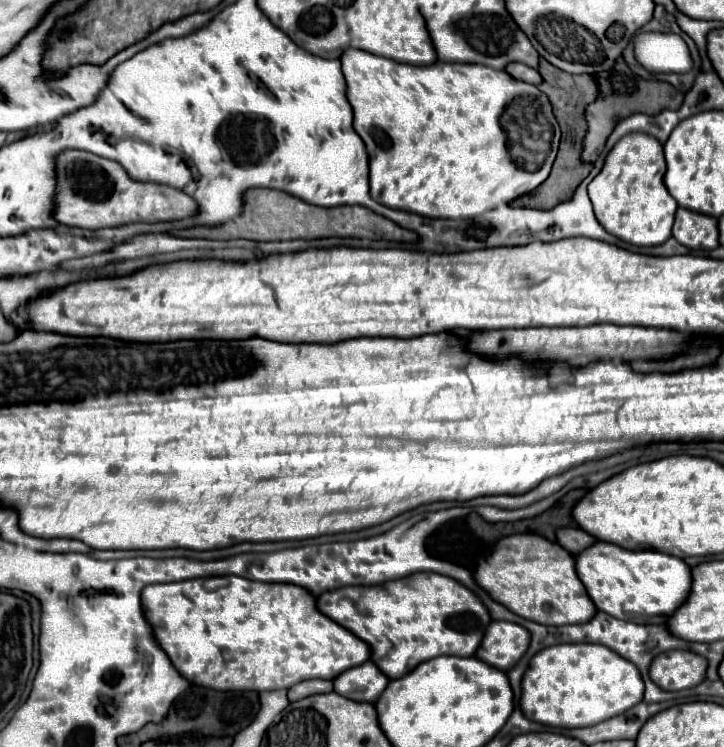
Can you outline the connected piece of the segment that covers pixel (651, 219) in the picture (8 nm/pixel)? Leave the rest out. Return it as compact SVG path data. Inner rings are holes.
M630 133L622 137L608 153L602 171L588 185L596 219L614 237L638 245L662 245L672 235L676 201L664 185L666 161L662 143L646 133Z

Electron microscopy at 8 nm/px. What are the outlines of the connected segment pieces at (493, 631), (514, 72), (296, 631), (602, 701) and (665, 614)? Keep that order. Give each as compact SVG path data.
M492 621L486 627L476 657L492 667L510 671L526 655L528 645L530 645L530 631L526 631L522 625L510 621Z
M508 63L506 65L506 71L514 77L514 79L520 79L524 83L532 83L532 85L540 85L542 83L542 77L536 69L524 65L524 63Z
M238 575L198 577L198 579L186 579L186 581L178 581L178 583L162 583L162 585L158 583L158 585L148 585L142 591L142 605L144 605L146 617L152 623L156 639L158 639L160 647L168 653L172 665L180 671L182 677L190 679L190 683L202 685L208 689L216 689L216 691L290 689L294 683L300 683L306 679L336 679L338 673L344 673L344 671L368 661L370 647L366 647L366 643L362 643L362 639L358 639L356 635L350 635L350 631L346 631L344 627L338 627L338 623L334 623L332 619L326 619L326 615L322 615L318 611L318 607L314 607L314 599L316 599L316 595L310 595L310 591L306 591L306 587L298 587L294 583L258 583L258 581L238 577Z
M562 643L536 653L522 679L522 713L536 723L572 729L622 715L644 699L644 681L628 659L598 643Z
M596 541L576 555L576 571L598 611L634 623L666 625L690 595L690 569L680 557L650 549L628 551L606 541Z

